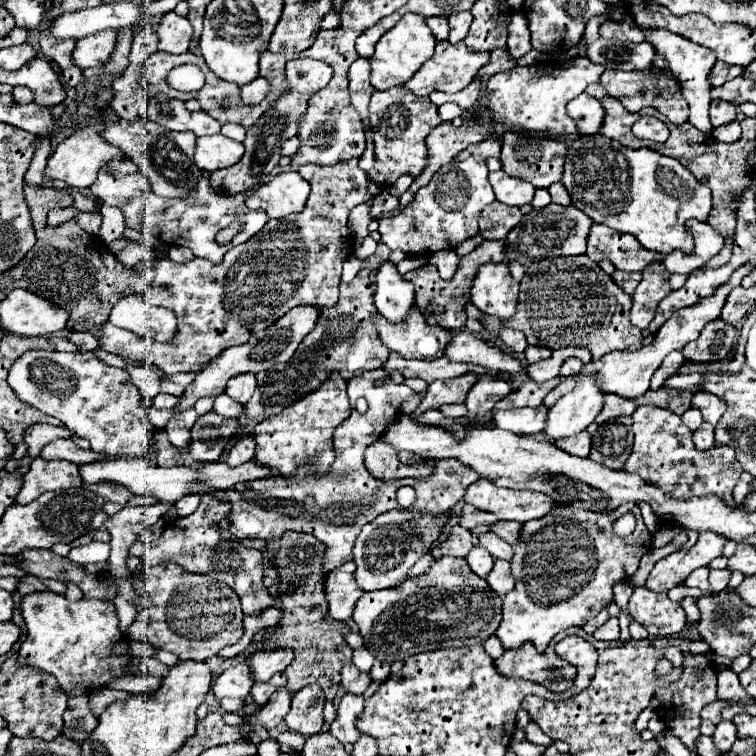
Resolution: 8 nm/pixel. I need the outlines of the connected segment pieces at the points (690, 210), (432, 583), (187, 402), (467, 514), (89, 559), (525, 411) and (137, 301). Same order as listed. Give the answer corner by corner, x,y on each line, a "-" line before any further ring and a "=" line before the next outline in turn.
581,136
577,142
571,144
571,150
567,154
565,162
565,174
561,180
571,194
573,206
589,214
597,224
605,224
613,230
633,234
641,246
647,250
669,254
673,250
681,250
685,254
691,254
693,250
693,236
687,232
687,222
691,218
707,222
709,212
713,208
713,196
711,190
701,184
679,160
657,154
649,148
617,148
613,140
605,136
=
443,556
413,580
395,588
365,592
357,600
353,622
365,640
365,648
377,660
395,662
417,652
483,644
501,622
501,606
501,598
483,578
473,574
465,558
=
297,306
291,312
287,312
283,318
279,318
273,326
269,326
269,328
261,330
259,334
251,336
251,340
247,344
227,348
219,358
215,358
213,362
209,362
205,366
205,370
199,372
197,378
187,386
187,390
181,396
179,406
177,406
179,412
193,408
199,398
205,398
205,396
213,396
215,398
215,396
223,394
225,388
227,388
229,378
233,378
233,376
247,374
247,372
257,374
259,370
269,370
271,366
275,366
279,362
287,362
295,354
295,350
297,350
299,342
305,338
305,334
315,328
317,316
319,316
317,308
313,308
313,306
=
465,504
462,509
462,514
449,518
448,524
451,527
459,524
464,528
472,530
480,525
489,526
498,520
499,519
493,513
485,512
475,508
473,505
=
89,542
79,548
71,548
69,560
77,564
97,564
97,562
107,562
109,560
109,544
105,542
=
547,406
517,408
507,412
495,412
491,414
491,420
495,422
495,426
515,434
537,434
543,432
543,426
547,422
547,410
=
133,294
121,298
109,316
109,322
139,334
141,338
169,342
177,330
175,314
167,308
157,308
145,296

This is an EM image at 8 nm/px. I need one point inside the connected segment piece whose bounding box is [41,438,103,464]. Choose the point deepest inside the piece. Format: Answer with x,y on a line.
61,449

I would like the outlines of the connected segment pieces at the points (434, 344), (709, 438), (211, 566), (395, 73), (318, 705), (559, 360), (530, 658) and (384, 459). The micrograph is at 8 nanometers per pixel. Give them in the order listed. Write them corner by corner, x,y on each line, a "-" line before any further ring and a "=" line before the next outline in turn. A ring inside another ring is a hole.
417,308
411,310
409,318
401,324
391,324
381,314
377,314
373,322
379,330
381,342
393,352
399,352
403,358
417,360
441,358
453,334
439,326
429,326
=
703,422
703,426
699,430
695,430
695,434
693,434
693,442
695,442
697,450
711,450
711,446
715,446
713,426
=
203,496
201,498
201,504
199,508
191,514
191,516
185,516
185,518
173,518
167,528
163,530
161,538
153,540
147,554
141,558
143,560
143,566
157,566
157,564
165,564
165,562
175,562
179,566
183,566
187,572
193,572
193,574
211,574
211,576
217,576
219,580
227,582
241,598
241,604
243,604
243,612
245,614
261,614
263,610
275,606
273,602
273,596
269,594
269,590
265,588
263,584
263,556
259,550
251,550
251,548
245,548
241,546
239,542
233,542
233,540
225,540
221,536
221,528
217,526
219,520
227,518
229,514
229,506
223,504
223,502
217,502
215,498
211,496
=
405,14
399,24
395,28
391,28
379,42
375,48
371,62
371,84
375,90
389,90
393,86
403,86
421,66
425,60
431,58
433,48
435,48
437,40
431,34
429,26
425,24
425,18
421,18
419,14
=
309,684
299,692
295,692
291,710
285,716
289,730
295,730
303,736
313,736
321,732
321,726
325,722
323,704
325,704
325,696
319,684
=
571,346
571,348
565,348
565,350
555,350
549,360
529,364
529,366
527,366
527,376
529,376
531,380
535,380
535,382
547,382
547,380
559,376
559,368
561,368
561,364
563,364
567,358
579,358
579,360
583,360
585,364
591,362
589,350
573,348
573,346
=
571,627
564,630
558,639
554,639
551,643
551,652
539,653
533,644
525,644
517,650
507,650
501,658
495,660
495,668
506,677
518,677
530,681
543,684
551,692
563,692
569,689
574,682
576,670
574,666
563,659
558,659
554,645
570,635
578,635
592,642
592,636
584,632
581,627
-
556,640
556,641
555,641
-
556,669
561,672
561,680
555,681
550,671
=
377,440
365,452
365,464
369,474
379,480
395,480
395,478
429,478
435,470
435,460
421,462
415,466
405,466
397,460
397,452
393,446

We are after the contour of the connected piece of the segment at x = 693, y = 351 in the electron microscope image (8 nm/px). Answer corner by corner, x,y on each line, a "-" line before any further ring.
717,320
717,322
709,322
701,336
697,340
693,340
691,344
687,344
681,354
685,356
687,362
715,362
715,360
723,360
729,350
735,346
739,332
735,326

